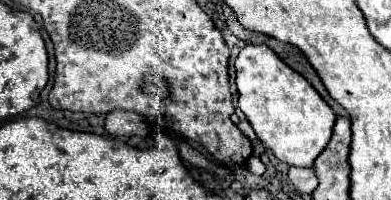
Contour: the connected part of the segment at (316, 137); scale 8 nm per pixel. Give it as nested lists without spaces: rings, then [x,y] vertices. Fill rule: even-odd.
[[[245,45],[235,59],[237,69],[237,91],[239,91],[239,109],[245,113],[247,121],[255,129],[261,143],[275,153],[279,161],[285,161],[295,167],[313,167],[317,155],[327,147],[337,115],[323,101],[323,97],[311,87],[311,83],[287,67],[267,45]]]

